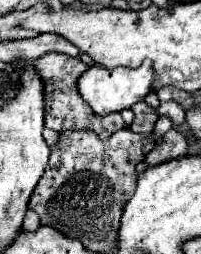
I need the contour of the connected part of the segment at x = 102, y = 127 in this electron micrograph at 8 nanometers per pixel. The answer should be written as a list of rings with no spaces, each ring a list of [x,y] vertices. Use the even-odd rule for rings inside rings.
[[[49,53],[41,59],[37,59],[33,65],[41,73],[41,79],[45,83],[45,127],[55,129],[59,133],[69,131],[69,129],[93,131],[101,139],[107,139],[115,131],[125,127],[119,113],[111,113],[109,117],[93,117],[93,111],[85,105],[85,101],[81,101],[81,95],[77,93],[75,81],[79,79],[79,75],[85,69],[89,69],[89,65],[85,65],[79,57],[69,57],[69,55],[63,55],[63,53]]]

